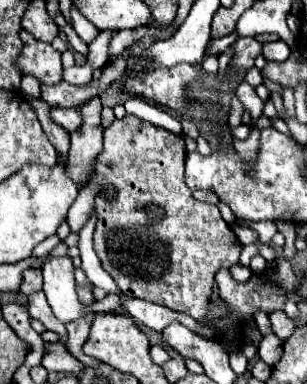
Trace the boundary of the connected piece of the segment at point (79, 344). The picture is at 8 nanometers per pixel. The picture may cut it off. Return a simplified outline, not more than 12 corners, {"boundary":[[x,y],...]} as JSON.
{"boundary":[[94,315],[65,324],[66,347],[86,366],[100,362],[82,351],[89,336]]}

